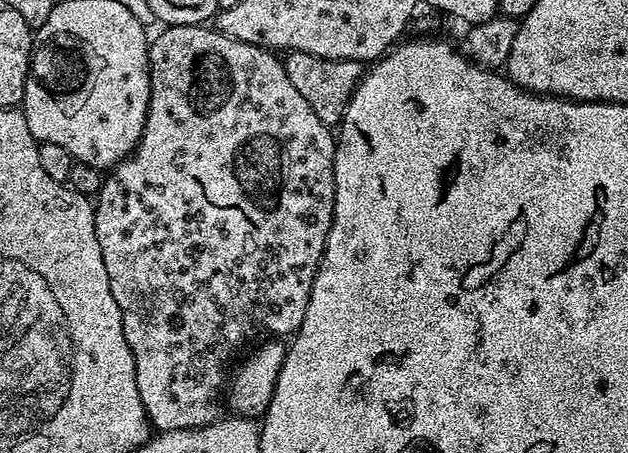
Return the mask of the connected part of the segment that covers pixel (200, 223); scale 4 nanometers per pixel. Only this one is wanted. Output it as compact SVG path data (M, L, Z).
M201 24L196 26L166 26L161 31L162 33L155 40L153 37L149 41L150 101L148 102L148 114L144 122L142 137L134 151L125 160L109 169L108 175L103 179L102 188L98 192L94 204L94 221L96 222L96 238L100 242L100 254L104 254L104 270L108 270L108 282L112 286L112 298L116 298L116 306L120 306L120 314L124 322L124 338L132 350L132 358L136 366L136 390L140 390L140 398L144 402L144 410L146 411L146 417L150 419L151 429L158 432L167 432L168 430L188 430L189 428L204 427L218 420L220 413L218 413L217 396L218 391L221 388L223 391L224 385L227 383L228 372L226 376L226 367L229 366L230 359L245 344L251 343L250 345L253 345L263 338L289 337L297 332L299 326L304 322L304 314L308 310L308 298L312 294L312 282L318 273L318 267L328 242L328 230L332 226L332 218L334 217L334 146L336 136L331 125L325 124L316 116L315 111L312 110L311 106L308 106L307 99L289 81L283 61L271 49L261 48L248 42L240 42L236 38L228 38L223 32Z

